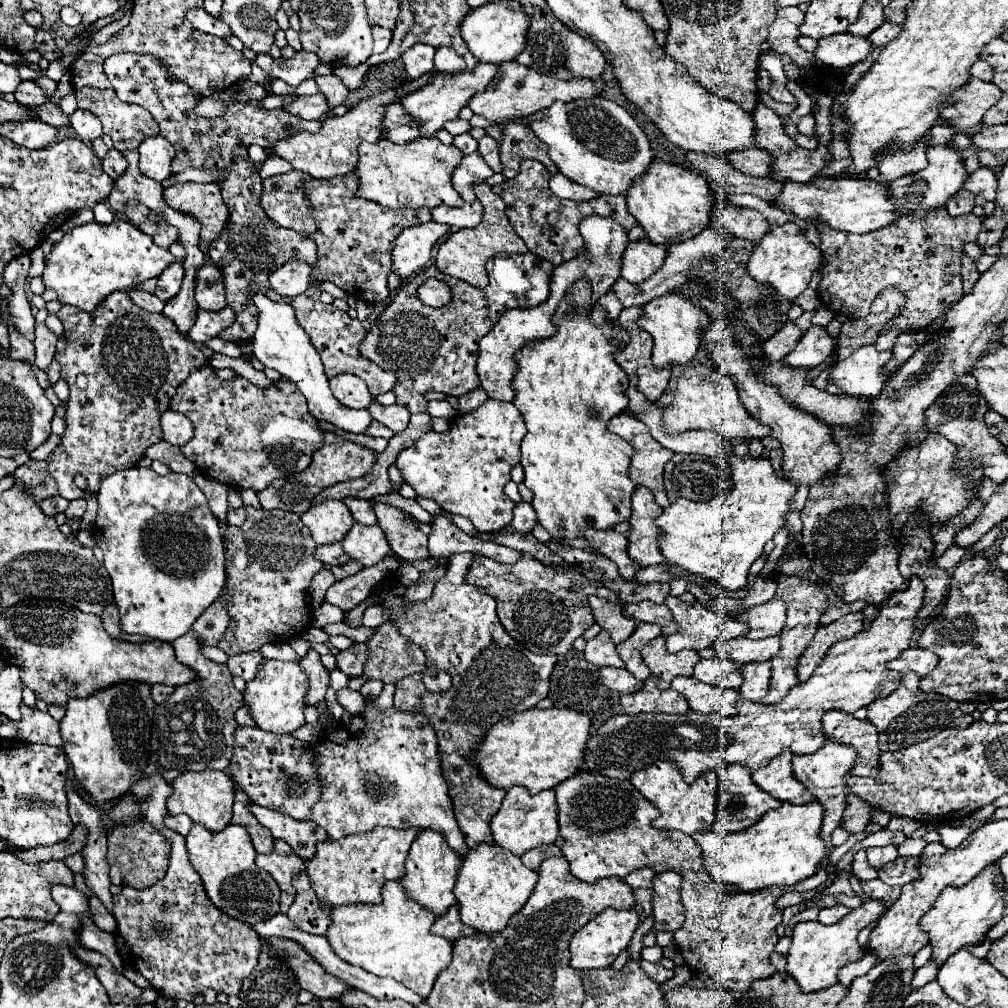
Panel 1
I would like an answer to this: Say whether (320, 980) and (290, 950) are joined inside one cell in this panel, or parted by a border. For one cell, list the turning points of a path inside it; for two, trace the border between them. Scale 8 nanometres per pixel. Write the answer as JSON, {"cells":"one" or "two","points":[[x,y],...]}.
{"cells":"one","points":[[316,980]]}

